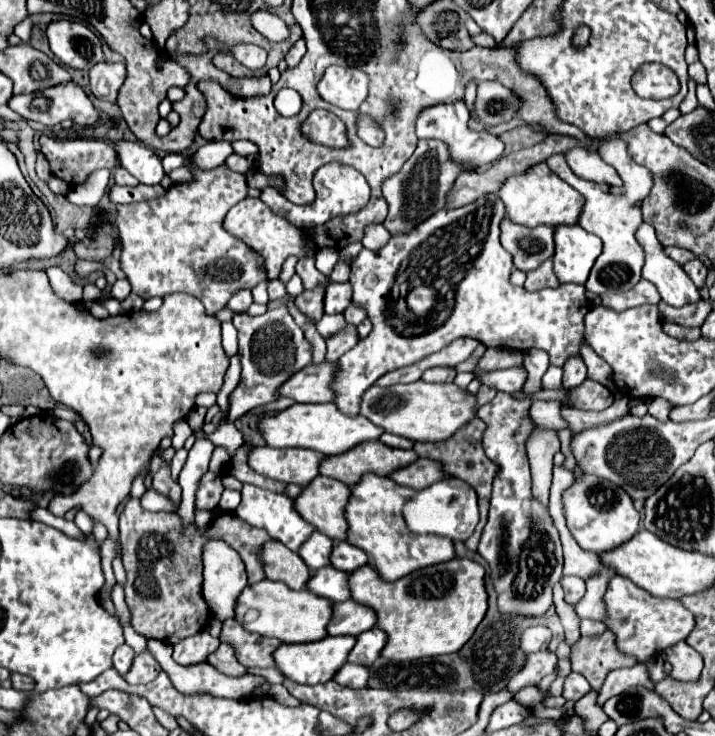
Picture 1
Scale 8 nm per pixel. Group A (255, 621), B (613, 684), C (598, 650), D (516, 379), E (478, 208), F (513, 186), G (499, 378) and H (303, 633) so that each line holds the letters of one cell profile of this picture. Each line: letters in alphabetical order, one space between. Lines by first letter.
A H
B
C
D G
E
F

